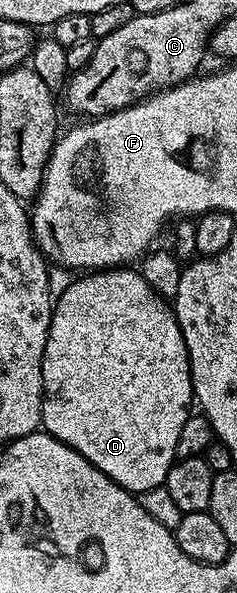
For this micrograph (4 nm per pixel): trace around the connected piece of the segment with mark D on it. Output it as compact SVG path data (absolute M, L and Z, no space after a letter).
M133 267L89 271L71 282L54 304L41 370L44 432L86 457L131 494L140 495L164 485L169 468L178 460L179 434L195 398L189 352L177 315L166 298L147 287L140 271Z

